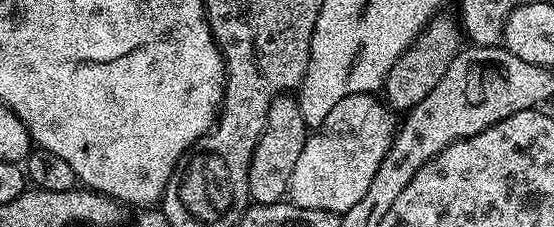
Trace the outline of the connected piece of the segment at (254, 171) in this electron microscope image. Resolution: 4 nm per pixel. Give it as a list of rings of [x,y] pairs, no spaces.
[[[282,95],[276,97],[271,103],[271,107],[267,111],[267,123],[263,127],[263,135],[259,139],[259,143],[253,152],[251,159],[251,167],[249,168],[249,199],[254,205],[270,205],[276,201],[286,200],[289,192],[289,184],[291,183],[291,175],[295,171],[295,162],[299,159],[299,155],[303,151],[305,141],[309,138],[311,130],[305,124],[301,108],[297,102],[296,96]]]

